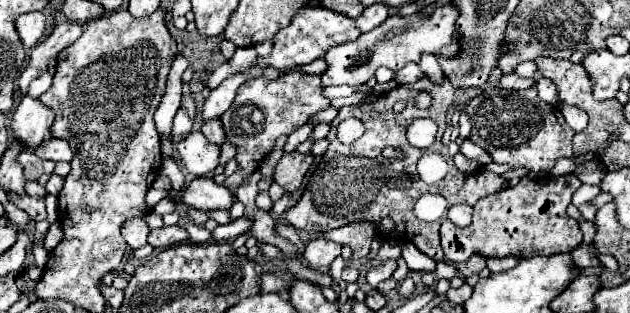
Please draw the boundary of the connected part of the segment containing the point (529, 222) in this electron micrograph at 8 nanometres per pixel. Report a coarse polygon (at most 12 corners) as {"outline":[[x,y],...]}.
{"outline":[[575,174],[523,178],[441,224],[445,258],[531,258],[583,238]]}

